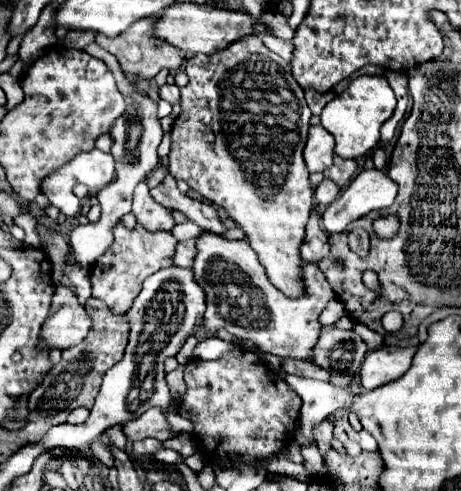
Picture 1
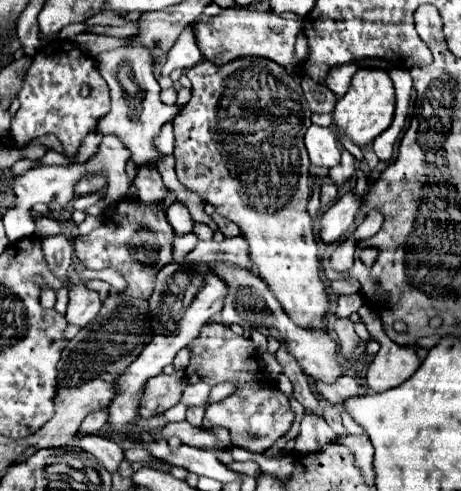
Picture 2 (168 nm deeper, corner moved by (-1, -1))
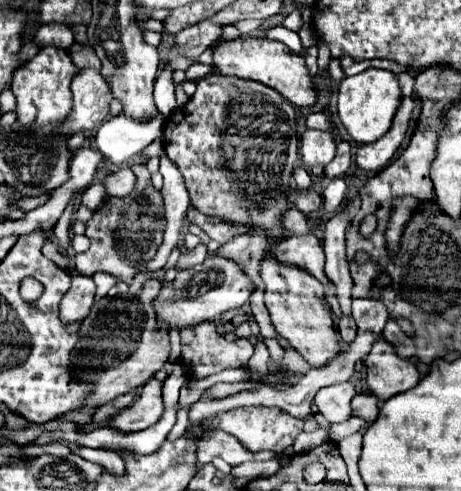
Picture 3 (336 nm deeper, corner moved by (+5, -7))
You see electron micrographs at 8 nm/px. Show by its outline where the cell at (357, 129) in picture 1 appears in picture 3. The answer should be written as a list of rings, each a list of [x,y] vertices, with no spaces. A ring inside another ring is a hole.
[[[366,69],[358,75],[346,77],[338,87],[338,117],[346,127],[348,135],[356,143],[374,143],[378,141],[392,125],[392,117],[400,105],[402,93],[398,79],[392,71],[384,69]]]

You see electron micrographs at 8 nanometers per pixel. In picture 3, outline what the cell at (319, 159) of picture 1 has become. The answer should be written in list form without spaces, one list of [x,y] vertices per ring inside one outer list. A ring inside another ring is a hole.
[[[306,131],[300,137],[300,155],[306,169],[316,165],[326,167],[336,153],[336,141],[330,133],[324,131]]]

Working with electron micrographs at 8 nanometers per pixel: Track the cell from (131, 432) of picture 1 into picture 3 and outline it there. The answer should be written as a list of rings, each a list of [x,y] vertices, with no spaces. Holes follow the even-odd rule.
[[[218,429],[202,431],[202,435],[196,439],[196,457],[198,457],[200,465],[210,463],[214,457],[220,457],[232,467],[246,463],[246,461],[278,459],[278,455],[274,455],[272,451],[250,453],[238,443],[238,439],[234,439],[232,435],[228,435],[224,431],[218,431]]]

